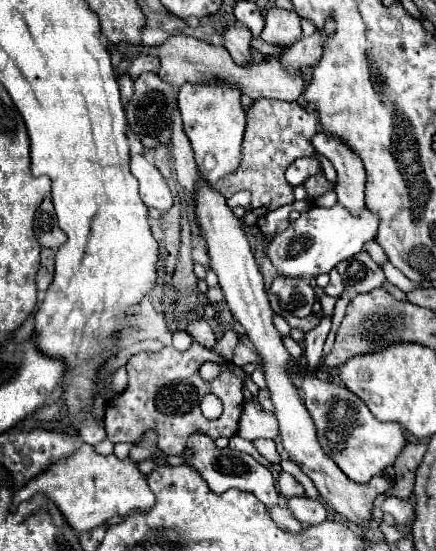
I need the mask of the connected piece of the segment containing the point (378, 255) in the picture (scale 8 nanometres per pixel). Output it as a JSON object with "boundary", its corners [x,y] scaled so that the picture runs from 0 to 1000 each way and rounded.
{"boundary":[[[844,437],[839,441],[839,448],[835,448],[844,459],[849,459],[849,466],[867,477],[867,481],[876,481],[876,477],[885,477],[890,470],[885,470],[885,459],[881,459],[881,452],[862,441],[862,437]]]}

